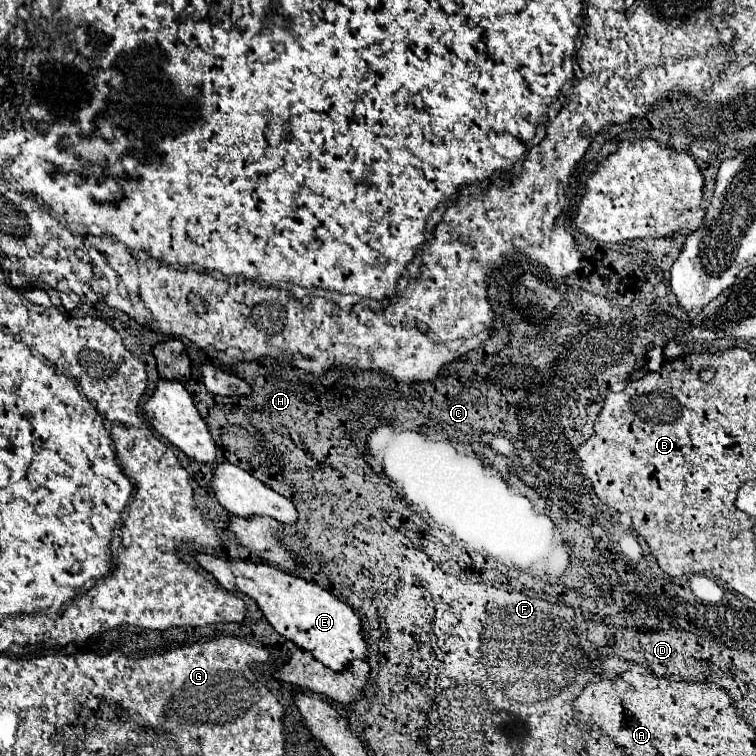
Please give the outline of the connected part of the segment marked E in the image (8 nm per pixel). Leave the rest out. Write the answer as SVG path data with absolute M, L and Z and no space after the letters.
M196 552L194 558L206 572L210 572L218 580L222 588L226 588L228 592L242 592L250 596L258 604L258 608L264 612L270 626L280 636L284 636L286 640L292 640L302 650L310 652L324 666L332 670L342 670L354 658L366 660L368 646L362 636L358 614L348 604L340 602L336 596L332 596L328 590L320 588L318 584L306 582L300 576L288 574L268 564L228 560L228 558L212 556L204 552Z

